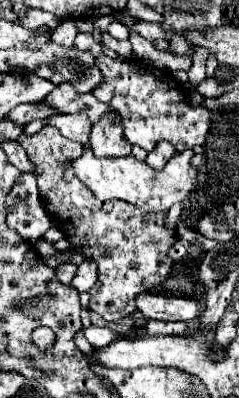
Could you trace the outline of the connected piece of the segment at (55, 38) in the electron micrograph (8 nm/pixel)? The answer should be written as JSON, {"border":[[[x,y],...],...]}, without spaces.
{"border":[[[64,21],[52,32],[50,38],[53,42],[60,44],[66,48],[73,47],[76,35],[79,33],[73,21]]]}

